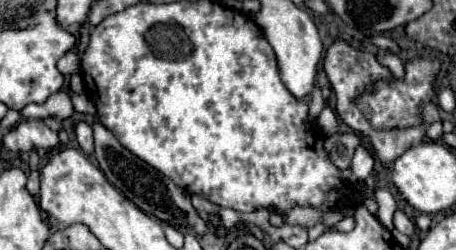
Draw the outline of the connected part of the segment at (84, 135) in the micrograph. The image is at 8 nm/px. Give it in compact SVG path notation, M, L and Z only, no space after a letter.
M79 121L77 127L75 127L75 135L77 135L77 141L79 141L81 149L89 155L93 151L93 131L91 131L91 125L87 121Z

